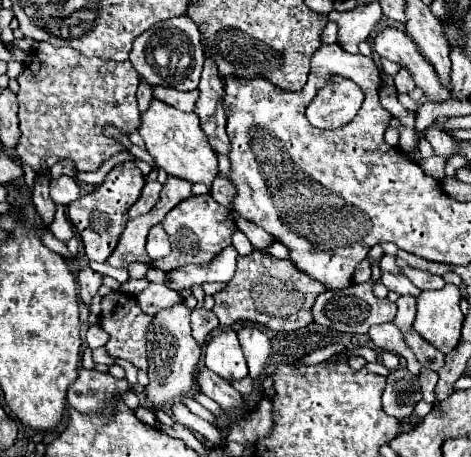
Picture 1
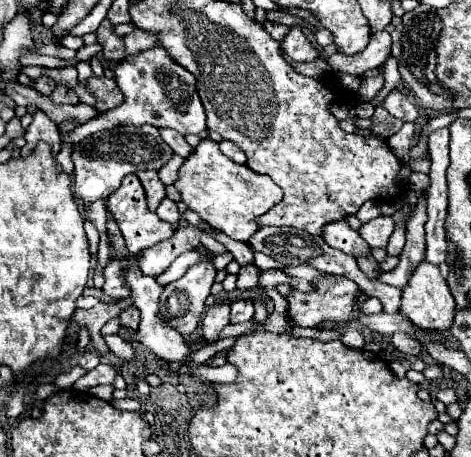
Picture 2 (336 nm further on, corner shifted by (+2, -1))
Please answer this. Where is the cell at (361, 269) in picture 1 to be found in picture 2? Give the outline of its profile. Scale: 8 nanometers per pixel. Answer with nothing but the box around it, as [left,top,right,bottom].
[360,215,394,249]

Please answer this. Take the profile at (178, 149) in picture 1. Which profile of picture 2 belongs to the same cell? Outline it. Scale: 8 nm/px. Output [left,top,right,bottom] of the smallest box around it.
[174,139,282,243]

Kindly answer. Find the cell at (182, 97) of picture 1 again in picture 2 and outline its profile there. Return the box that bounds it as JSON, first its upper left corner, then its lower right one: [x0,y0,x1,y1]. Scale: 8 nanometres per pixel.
[88,77,124,113]

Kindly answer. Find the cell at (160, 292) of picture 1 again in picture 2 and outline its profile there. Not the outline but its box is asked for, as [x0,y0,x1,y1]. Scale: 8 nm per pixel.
[120,307,140,330]

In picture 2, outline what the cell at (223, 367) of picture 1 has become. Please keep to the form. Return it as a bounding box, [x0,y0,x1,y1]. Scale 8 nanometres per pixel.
[202,303,230,343]

